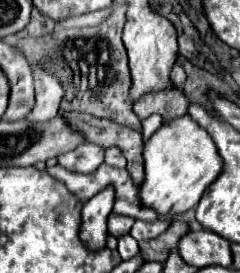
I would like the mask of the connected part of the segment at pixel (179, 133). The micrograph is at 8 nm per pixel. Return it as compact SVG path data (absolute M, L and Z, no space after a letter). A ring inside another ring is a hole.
M190 116L178 118L168 126L162 126L144 144L144 180L138 186L140 204L152 208L158 216L182 214L194 208L204 190L218 178L222 170L222 158L210 138L210 134L192 122Z

